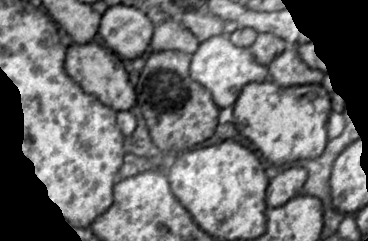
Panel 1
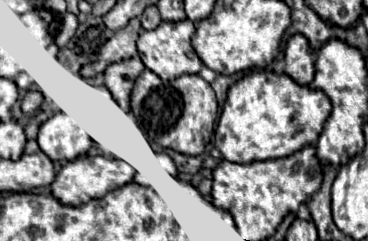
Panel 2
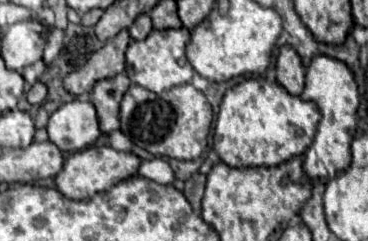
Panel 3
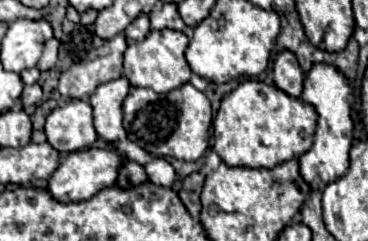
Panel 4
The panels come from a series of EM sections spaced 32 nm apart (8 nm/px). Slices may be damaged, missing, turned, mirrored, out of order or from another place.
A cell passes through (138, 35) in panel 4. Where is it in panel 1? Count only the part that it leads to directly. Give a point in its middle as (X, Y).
(244, 37)

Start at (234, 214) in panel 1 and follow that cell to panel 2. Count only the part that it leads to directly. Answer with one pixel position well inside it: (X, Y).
(265, 119)

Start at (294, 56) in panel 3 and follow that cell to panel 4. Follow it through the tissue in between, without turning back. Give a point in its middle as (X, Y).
(288, 76)

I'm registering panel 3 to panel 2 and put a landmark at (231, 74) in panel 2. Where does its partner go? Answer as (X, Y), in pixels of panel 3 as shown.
(226, 80)

